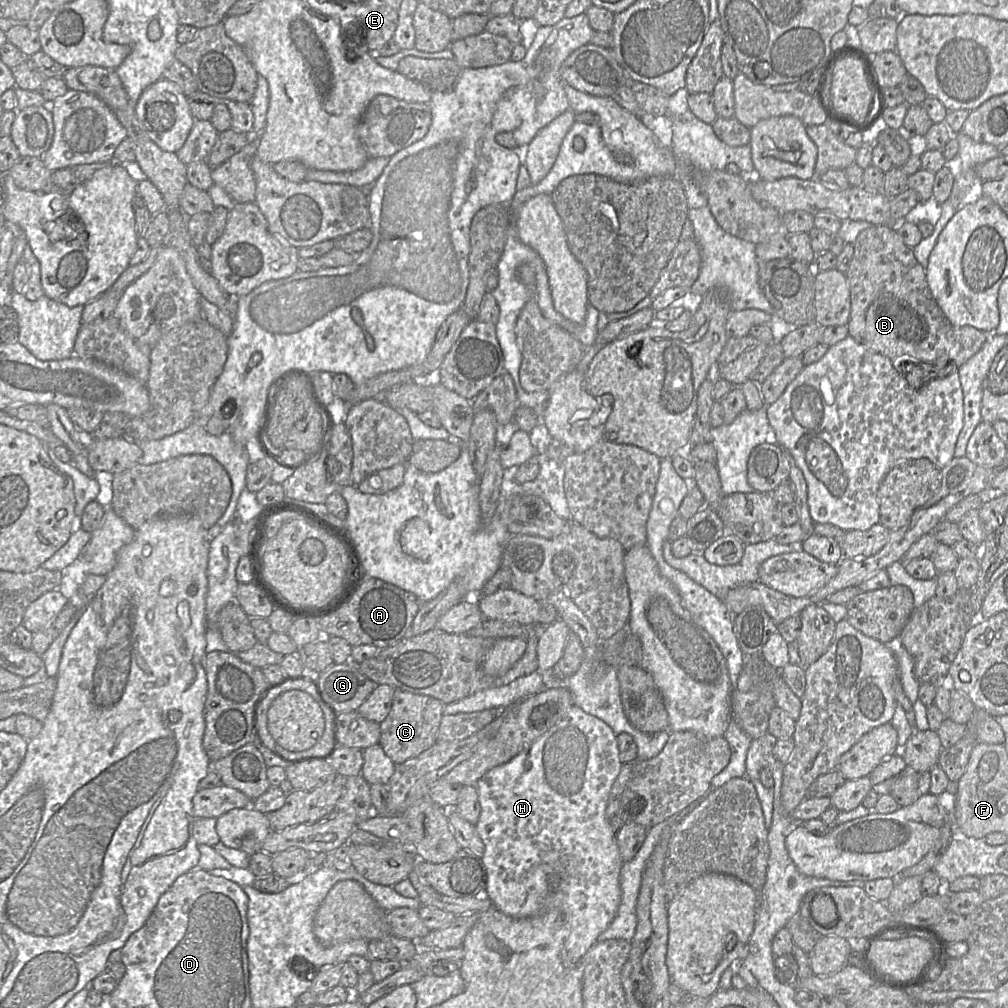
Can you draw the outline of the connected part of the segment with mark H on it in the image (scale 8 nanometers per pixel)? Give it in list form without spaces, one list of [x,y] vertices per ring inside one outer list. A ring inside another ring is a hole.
[[[571,705],[568,708],[568,710],[565,712],[565,714],[546,733],[544,733],[542,736],[536,739],[532,744],[524,748],[519,754],[517,754],[507,763],[496,766],[492,768],[491,770],[489,770],[488,772],[486,772],[475,784],[475,787],[478,793],[480,807],[481,807],[479,819],[477,823],[475,824],[475,828],[476,828],[477,834],[479,835],[480,839],[482,840],[484,844],[484,854],[482,856],[482,861],[487,870],[487,882],[486,882],[485,895],[491,900],[492,905],[495,908],[500,910],[502,913],[510,917],[514,917],[514,918],[529,918],[529,917],[533,917],[540,914],[544,910],[544,905],[545,905],[546,900],[551,897],[553,899],[553,903],[561,911],[563,915],[563,919],[564,919],[565,937],[564,937],[564,944],[563,944],[563,949],[562,949],[562,959],[567,967],[572,967],[578,964],[582,956],[598,941],[600,934],[603,933],[608,928],[608,926],[614,919],[617,913],[619,904],[621,902],[622,893],[621,893],[621,887],[620,887],[620,870],[624,862],[621,858],[620,851],[616,842],[616,832],[613,830],[606,816],[606,808],[607,808],[608,797],[609,797],[612,785],[617,779],[622,767],[623,767],[623,763],[621,762],[620,756],[619,756],[617,735],[613,732],[611,727],[608,726],[601,719],[584,712],[578,706]]]

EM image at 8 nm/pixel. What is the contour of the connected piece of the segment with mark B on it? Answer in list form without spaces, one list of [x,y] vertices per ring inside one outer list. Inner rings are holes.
[[[871,225],[859,233],[854,254],[845,272],[850,290],[849,335],[859,344],[896,362],[899,368],[910,363],[951,362],[955,370],[975,355],[988,335],[972,326],[953,326],[929,288],[926,272],[893,226]]]

